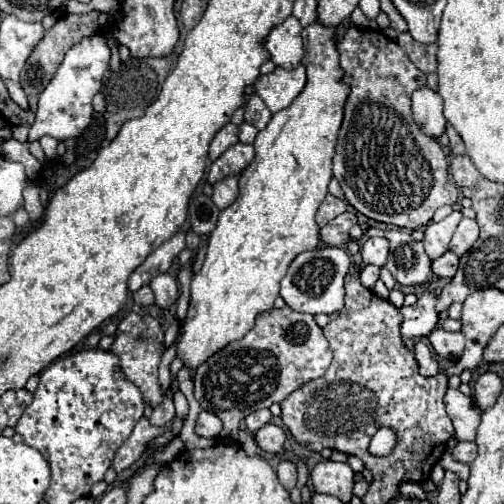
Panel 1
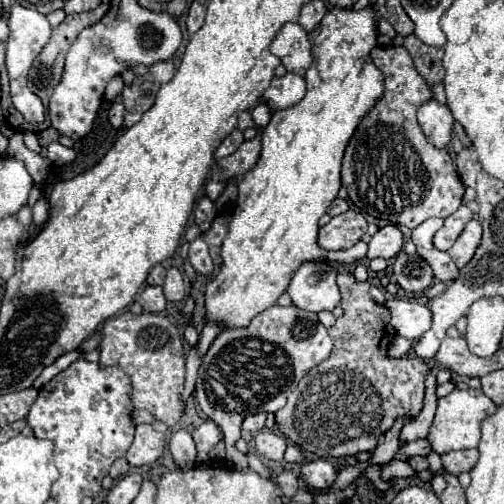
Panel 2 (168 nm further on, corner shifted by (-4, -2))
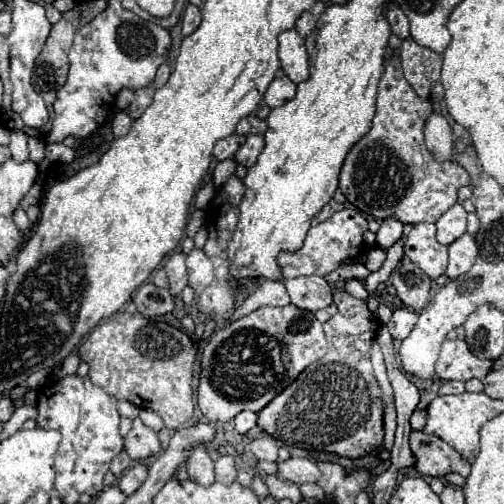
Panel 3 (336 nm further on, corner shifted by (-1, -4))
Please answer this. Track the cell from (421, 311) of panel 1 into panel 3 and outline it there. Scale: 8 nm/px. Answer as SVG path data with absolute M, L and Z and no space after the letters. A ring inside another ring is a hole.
M408 307L394 309L394 315L392 315L392 319L388 321L388 329L390 329L392 337L398 339L398 341L406 339L406 337L410 335L412 327L416 325L416 319L418 319L418 315L416 315L412 309L408 309Z

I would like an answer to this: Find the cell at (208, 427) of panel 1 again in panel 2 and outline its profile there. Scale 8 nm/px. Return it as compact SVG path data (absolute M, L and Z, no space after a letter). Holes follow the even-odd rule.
M205 419L205 421L195 429L193 439L195 439L197 451L199 451L199 455L197 455L197 465L207 463L207 461L209 461L209 459L207 459L207 453L221 441L219 429L217 429L217 425L215 425L211 419Z

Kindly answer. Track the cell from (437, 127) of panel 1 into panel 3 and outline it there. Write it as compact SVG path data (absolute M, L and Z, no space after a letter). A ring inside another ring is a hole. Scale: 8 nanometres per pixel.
M434 113L428 117L424 125L424 135L426 135L426 147L432 151L434 159L438 163L444 163L452 157L454 141L452 141L452 127L446 121L446 117Z

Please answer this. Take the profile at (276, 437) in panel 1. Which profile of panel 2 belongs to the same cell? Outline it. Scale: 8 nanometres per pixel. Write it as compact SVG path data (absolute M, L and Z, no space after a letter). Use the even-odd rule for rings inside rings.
M261 431L255 435L255 449L267 459L281 461L285 453L285 437L275 431Z

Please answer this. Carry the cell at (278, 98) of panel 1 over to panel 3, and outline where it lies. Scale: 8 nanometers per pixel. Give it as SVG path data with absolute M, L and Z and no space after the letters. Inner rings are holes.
M282 77L282 79L274 79L270 83L270 87L264 93L264 101L268 107L274 109L274 107L280 107L282 103L290 101L294 95L296 95L296 85L288 77Z

